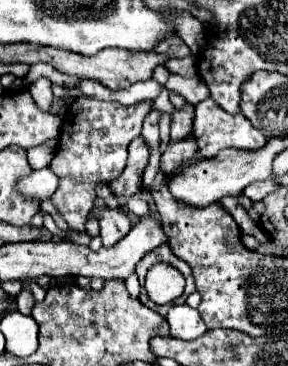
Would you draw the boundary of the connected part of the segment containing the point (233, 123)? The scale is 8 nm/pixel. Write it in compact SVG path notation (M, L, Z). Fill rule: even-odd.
M205 99L195 105L195 115L193 115L193 135L197 135L199 143L199 157L201 159L211 159L217 155L217 151L227 149L227 147L237 147L237 149L259 149L265 145L265 137L261 131L257 131L241 113L229 115L227 111L221 111L213 99Z

